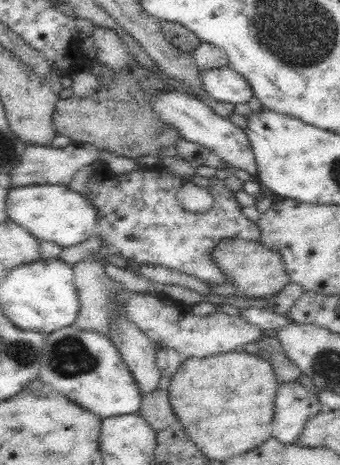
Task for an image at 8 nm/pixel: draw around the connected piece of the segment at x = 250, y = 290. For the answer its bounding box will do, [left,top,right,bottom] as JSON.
[211,238,288,299]

